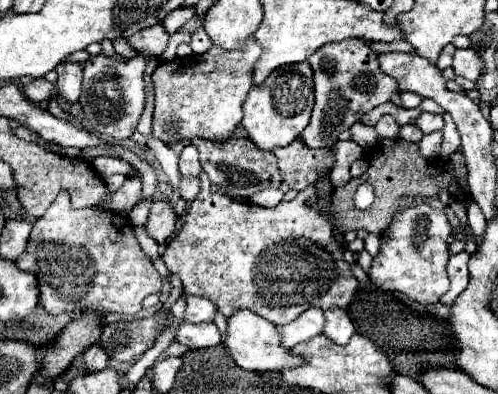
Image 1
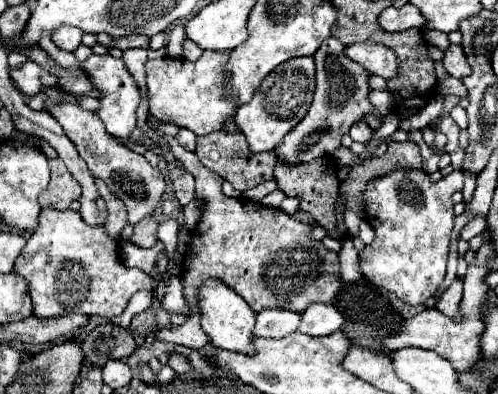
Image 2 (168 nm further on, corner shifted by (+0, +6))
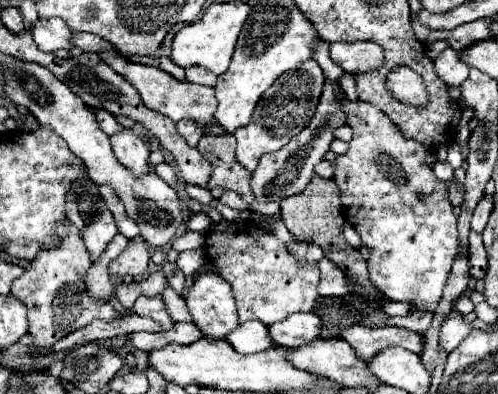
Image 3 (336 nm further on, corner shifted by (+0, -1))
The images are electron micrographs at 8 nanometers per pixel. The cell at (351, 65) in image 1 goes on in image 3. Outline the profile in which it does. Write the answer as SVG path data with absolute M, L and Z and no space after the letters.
M326 78L316 114L312 116L310 124L298 136L294 136L284 148L264 154L260 158L260 164L252 176L252 192L256 196L256 202L278 202L284 196L302 192L308 186L308 182L314 176L314 166L324 160L326 152L330 152L330 144L336 140L334 132L346 124L346 112L342 110L342 100L336 100L336 96L338 96L338 82Z

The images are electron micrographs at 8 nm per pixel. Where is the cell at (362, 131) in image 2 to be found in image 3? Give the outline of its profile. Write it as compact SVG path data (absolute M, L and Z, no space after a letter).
M342 96L342 106L354 136L350 140L350 150L334 160L334 180L342 192L344 216L360 234L362 246L370 252L368 278L386 298L434 312L460 246L448 186L434 176L430 166L426 166L424 158L428 146L404 138L392 120L388 120L376 106L368 102L348 102L346 96Z

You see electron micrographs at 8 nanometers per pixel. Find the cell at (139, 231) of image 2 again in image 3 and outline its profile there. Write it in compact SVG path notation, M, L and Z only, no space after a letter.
M130 240L126 250L110 262L110 274L120 276L140 276L146 272L150 262L150 250L144 240Z

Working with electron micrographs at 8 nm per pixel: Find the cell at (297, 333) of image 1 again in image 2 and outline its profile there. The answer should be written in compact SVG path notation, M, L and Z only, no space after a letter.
M268 309L260 311L254 325L256 337L272 337L280 339L288 333L294 333L300 325L300 313L284 311L284 309Z

